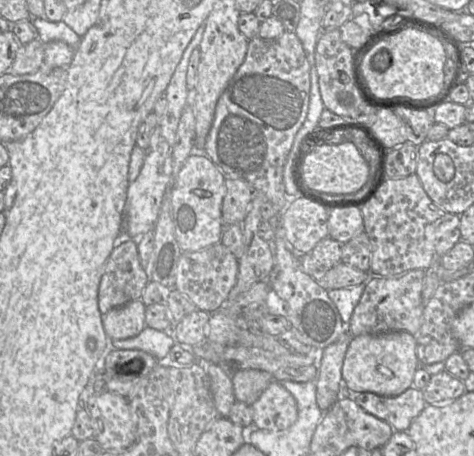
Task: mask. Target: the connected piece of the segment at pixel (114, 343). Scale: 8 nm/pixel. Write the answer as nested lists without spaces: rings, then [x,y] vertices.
[[[146,326],[135,337],[112,340],[110,346],[119,350],[142,350],[158,360],[165,360],[171,348],[176,344],[176,340],[168,331],[159,331]]]

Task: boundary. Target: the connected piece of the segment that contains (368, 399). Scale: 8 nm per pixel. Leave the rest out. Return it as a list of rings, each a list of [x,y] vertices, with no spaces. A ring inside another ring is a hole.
[[[408,388],[396,396],[379,396],[371,392],[348,393],[367,413],[387,422],[394,431],[406,431],[427,405],[423,390]]]

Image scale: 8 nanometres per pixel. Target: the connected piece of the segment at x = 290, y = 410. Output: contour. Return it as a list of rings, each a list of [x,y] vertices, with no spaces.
[[[276,380],[270,383],[251,408],[252,424],[266,431],[286,430],[298,416],[295,398]]]

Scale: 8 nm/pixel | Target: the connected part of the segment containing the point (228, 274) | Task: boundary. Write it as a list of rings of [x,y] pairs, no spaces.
[[[221,242],[201,251],[182,252],[176,271],[175,288],[200,310],[216,312],[227,300],[237,281],[238,259]]]

